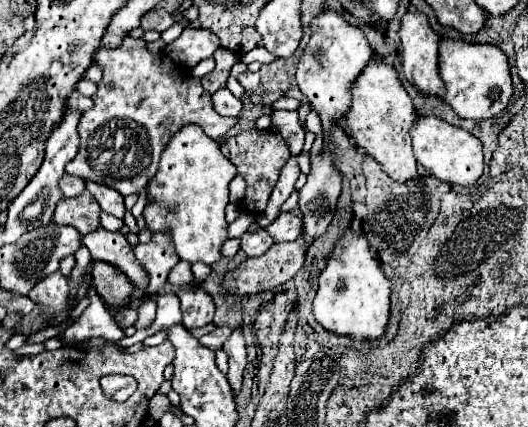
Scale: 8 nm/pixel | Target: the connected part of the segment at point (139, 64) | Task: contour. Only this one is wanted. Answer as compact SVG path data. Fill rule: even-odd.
M127 37L117 49L109 49L109 51L101 49L97 53L97 63L103 69L103 79L99 81L99 89L93 95L95 105L87 109L81 117L81 123L79 123L81 147L79 147L77 157L65 169L71 175L111 187L123 193L123 197L127 197L131 193L139 193L155 177L163 149L181 127L199 125L207 137L217 141L237 123L237 119L221 117L213 109L211 95L201 87L199 79L185 75L187 71L181 69L177 63L173 63L171 57L167 57L165 53L157 53L157 55L149 53L145 49L143 39Z

